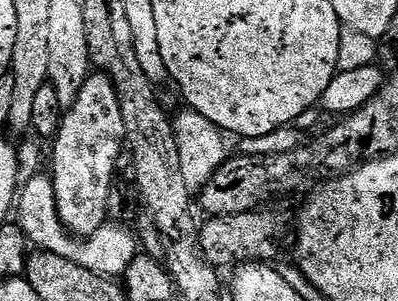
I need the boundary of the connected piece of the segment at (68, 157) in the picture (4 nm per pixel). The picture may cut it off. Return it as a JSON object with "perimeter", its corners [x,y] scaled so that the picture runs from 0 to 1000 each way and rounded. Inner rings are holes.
{"perimeter":[[[226,243],[198,319],[171,352],[148,439],[128,472],[128,588],[146,714],[181,781],[216,794],[266,744],[274,654],[289,615],[284,575],[317,485],[309,359],[299,359],[294,296],[269,249]]]}

